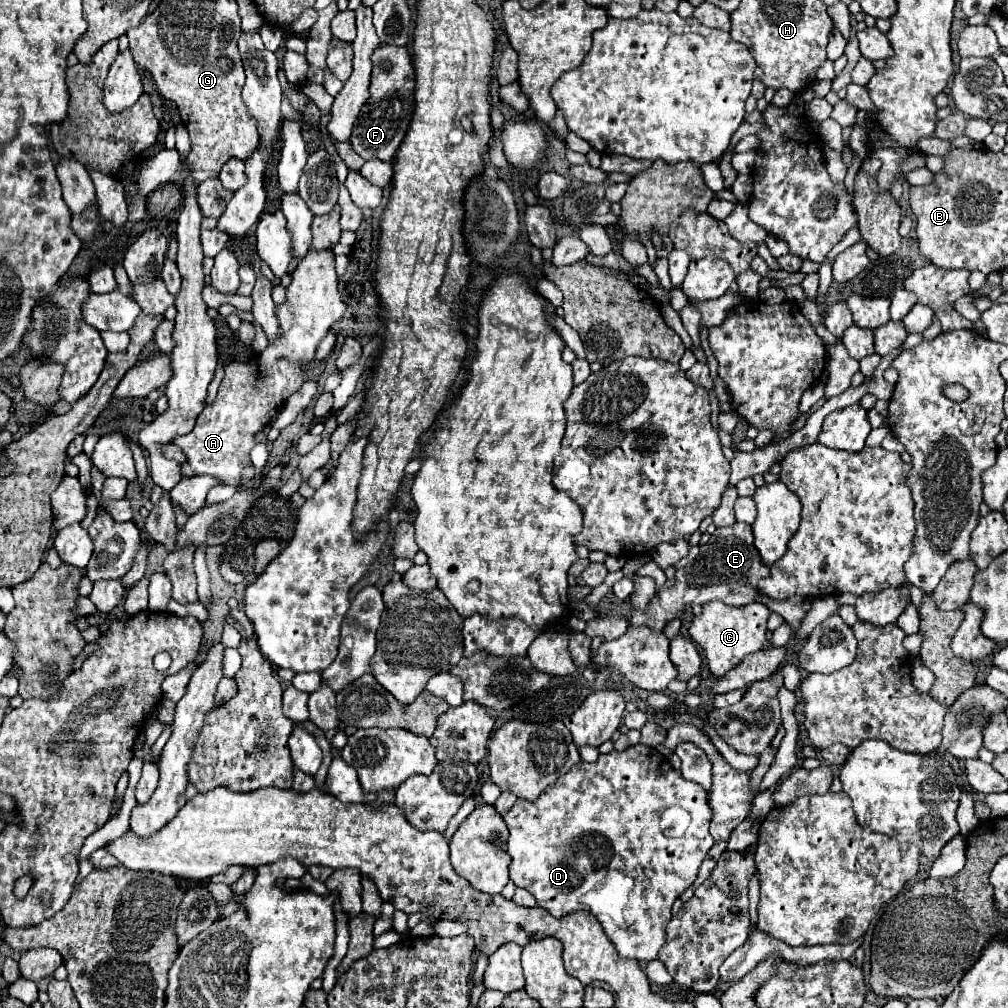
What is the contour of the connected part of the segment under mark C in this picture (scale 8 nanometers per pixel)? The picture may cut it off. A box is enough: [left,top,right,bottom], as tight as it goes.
[688,602,770,676]

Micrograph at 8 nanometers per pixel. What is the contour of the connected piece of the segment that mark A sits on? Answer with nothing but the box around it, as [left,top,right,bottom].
[174,250,346,486]

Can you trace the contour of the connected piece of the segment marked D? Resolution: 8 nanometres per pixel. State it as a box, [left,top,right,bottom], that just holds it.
[504,744,714,962]

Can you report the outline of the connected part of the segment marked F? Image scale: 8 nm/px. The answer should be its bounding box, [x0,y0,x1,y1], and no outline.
[350,44,416,162]

